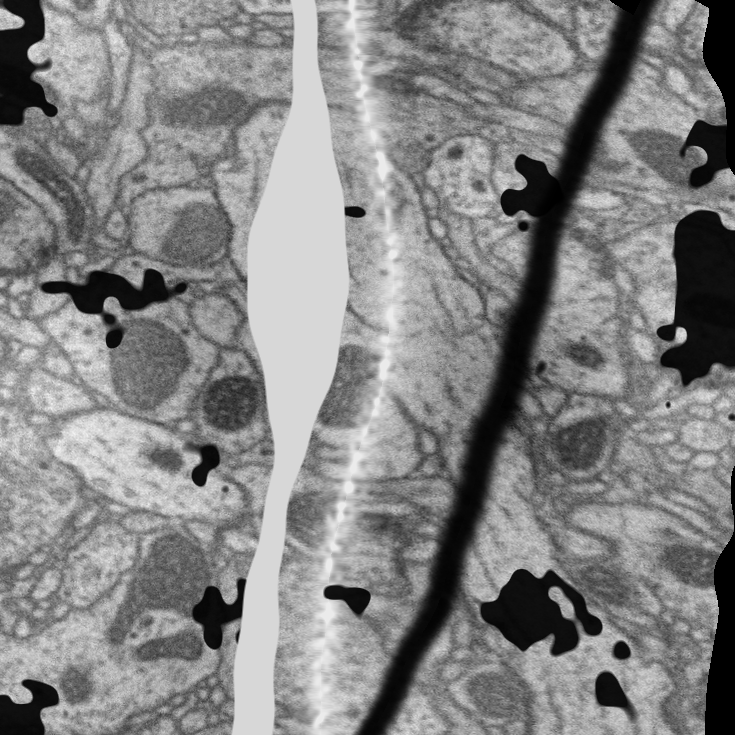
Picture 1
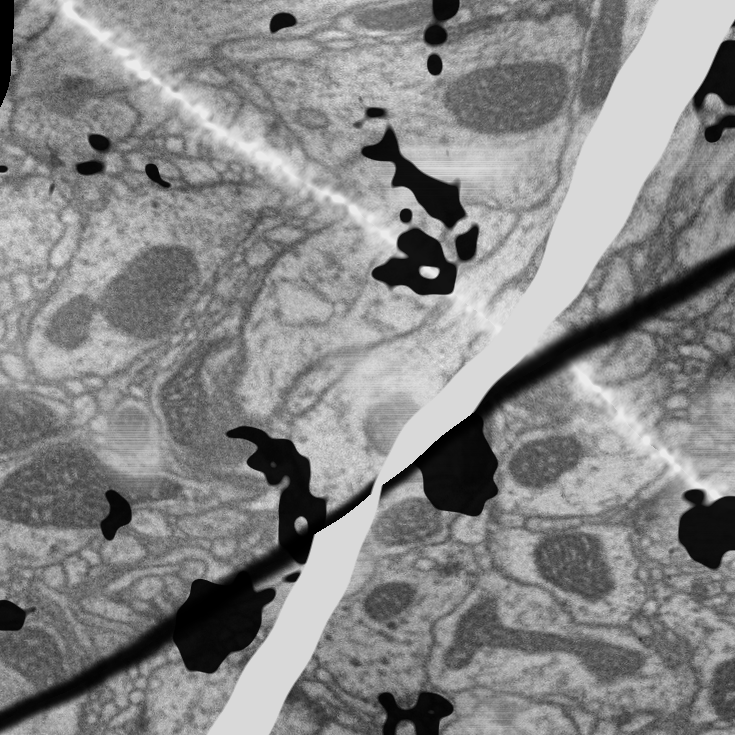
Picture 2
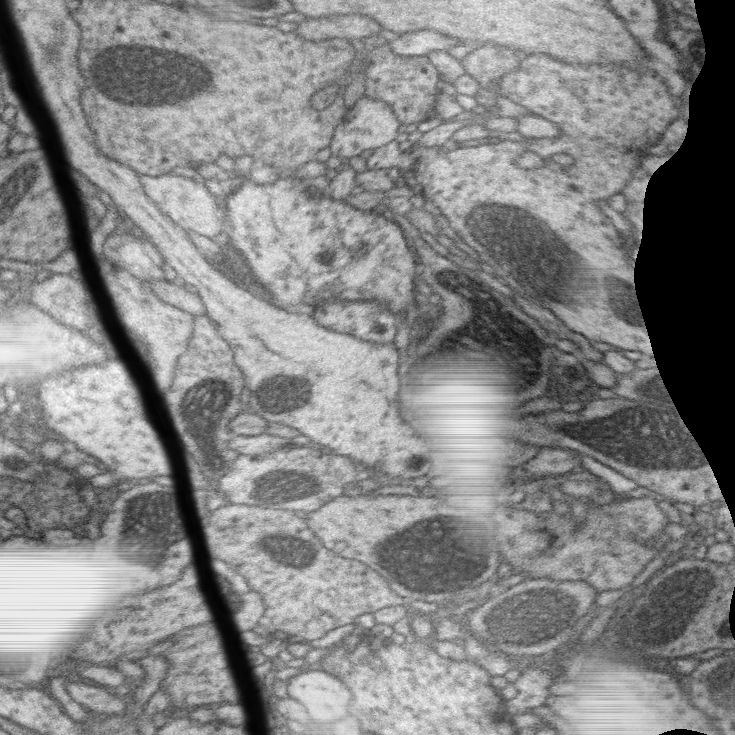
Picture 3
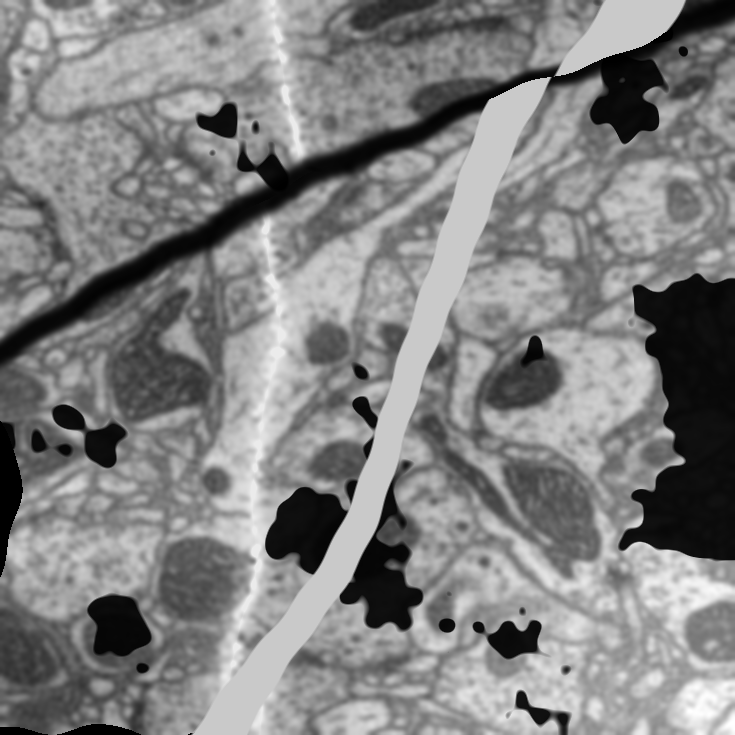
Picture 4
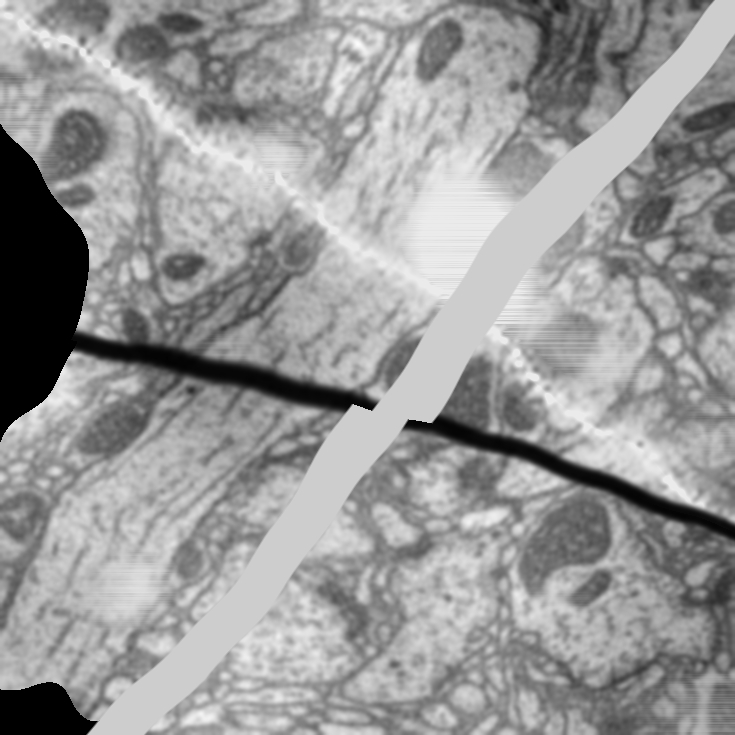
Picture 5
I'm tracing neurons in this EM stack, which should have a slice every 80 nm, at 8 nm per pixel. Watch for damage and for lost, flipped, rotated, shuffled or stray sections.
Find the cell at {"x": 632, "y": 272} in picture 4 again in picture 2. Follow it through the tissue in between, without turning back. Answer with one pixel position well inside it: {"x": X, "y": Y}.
{"x": 638, "y": 352}

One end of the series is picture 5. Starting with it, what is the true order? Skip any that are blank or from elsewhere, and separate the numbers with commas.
5, 1, 2, 3, 4

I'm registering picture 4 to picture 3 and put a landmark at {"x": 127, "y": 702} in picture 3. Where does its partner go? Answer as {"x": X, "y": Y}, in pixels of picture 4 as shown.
{"x": 605, "y": 710}

